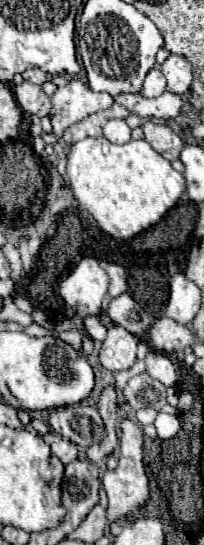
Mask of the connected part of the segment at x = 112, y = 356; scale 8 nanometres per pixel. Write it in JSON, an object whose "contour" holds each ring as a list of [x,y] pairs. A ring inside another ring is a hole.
{"contour":[[[118,325],[110,327],[108,335],[102,343],[102,349],[100,349],[102,367],[108,371],[130,369],[134,365],[138,341],[140,339],[134,337],[132,333],[128,333],[124,327],[118,327]]]}

